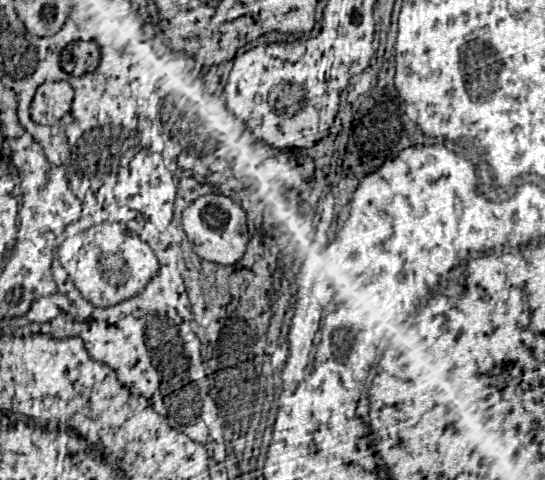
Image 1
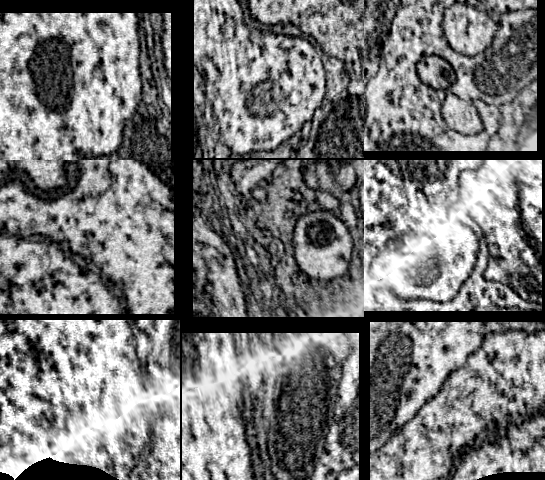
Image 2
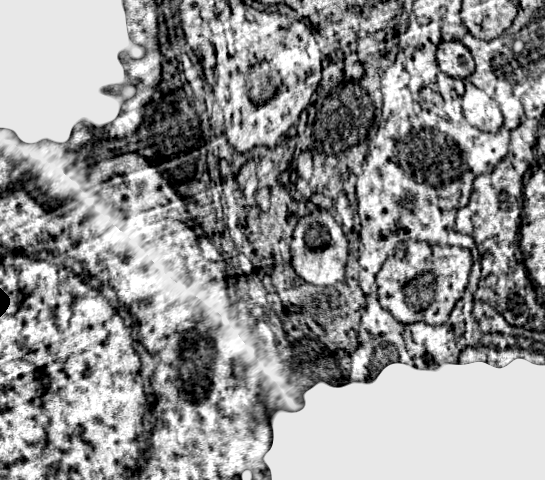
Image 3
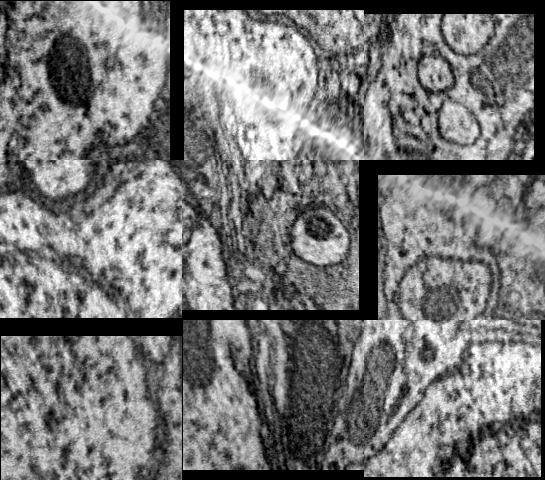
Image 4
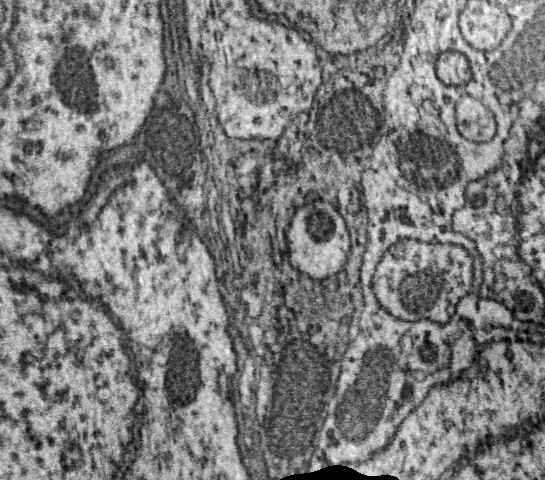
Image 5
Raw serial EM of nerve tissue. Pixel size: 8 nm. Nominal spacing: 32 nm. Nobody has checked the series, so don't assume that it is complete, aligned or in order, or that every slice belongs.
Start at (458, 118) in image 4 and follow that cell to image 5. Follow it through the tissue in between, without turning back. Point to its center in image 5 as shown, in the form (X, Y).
(475, 121)

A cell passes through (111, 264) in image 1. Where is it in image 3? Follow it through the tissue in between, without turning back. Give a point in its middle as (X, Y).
(418, 282)

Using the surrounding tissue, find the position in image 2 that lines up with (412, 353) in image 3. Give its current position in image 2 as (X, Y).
(426, 344)

